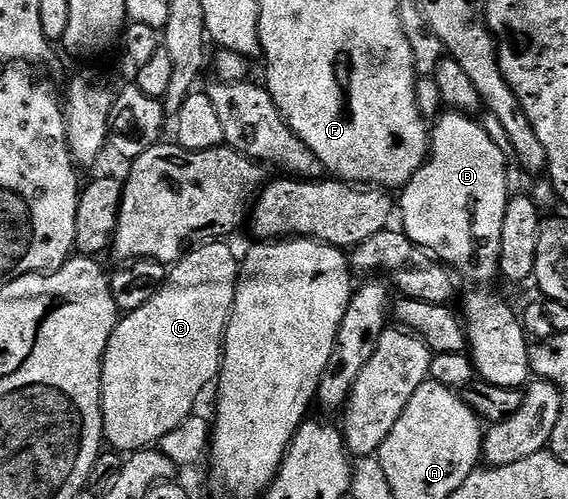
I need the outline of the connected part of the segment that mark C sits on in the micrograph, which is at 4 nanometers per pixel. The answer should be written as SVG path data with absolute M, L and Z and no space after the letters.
M206 242L185 253L176 264L168 269L164 283L158 287L154 296L145 306L140 306L134 312L122 315L117 321L117 328L111 334L109 345L105 351L105 359L101 361L101 413L103 414L103 440L110 449L122 454L140 452L143 448L160 445L163 434L171 434L179 422L194 415L197 399L205 387L216 381L221 371L221 354L225 346L225 328L229 325L229 315L237 293L237 278L239 275L239 256L236 256L225 242Z

